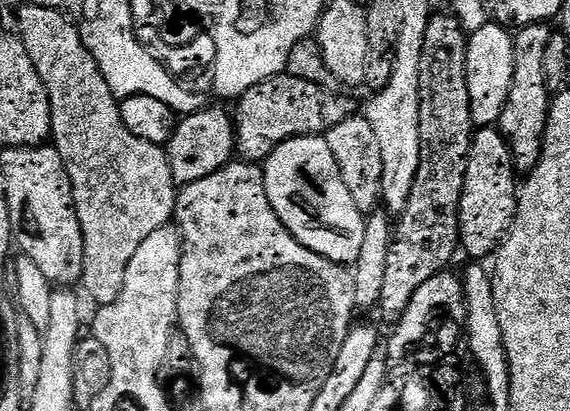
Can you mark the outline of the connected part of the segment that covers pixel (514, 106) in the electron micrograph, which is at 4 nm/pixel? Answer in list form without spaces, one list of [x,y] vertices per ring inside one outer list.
[[[538,22],[532,26],[518,27],[514,35],[515,76],[497,126],[511,145],[515,169],[519,172],[534,170],[543,155],[543,133],[547,130],[547,117],[553,101],[553,95],[545,80],[545,50],[549,48],[552,33],[552,27],[548,23]]]

